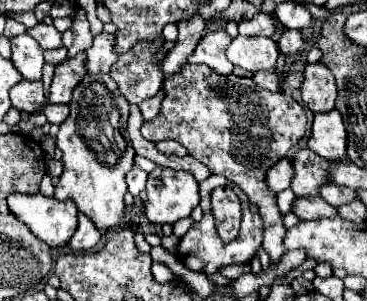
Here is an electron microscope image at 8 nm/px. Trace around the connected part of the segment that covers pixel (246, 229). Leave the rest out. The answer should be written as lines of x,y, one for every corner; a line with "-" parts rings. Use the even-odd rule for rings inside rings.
209,175
205,181
199,183
199,193
201,193
201,209
203,209
203,219
199,223
195,223
179,241
179,259
185,263
185,267
189,267
192,271
199,272
200,269
206,274
218,272
221,265
229,265
229,263
249,263
253,259
253,255
257,253
257,249
263,245
263,219
259,217
259,213
251,213
249,211
249,199
243,197
243,191
237,189
237,185
233,185
231,181
227,181
221,175
-
231,185
233,191
237,193
241,207
243,207
243,219
241,219
241,231
237,235
235,241
231,243
223,243
217,229
215,229
215,219
213,219
213,211
211,211
211,191
217,187
225,187

